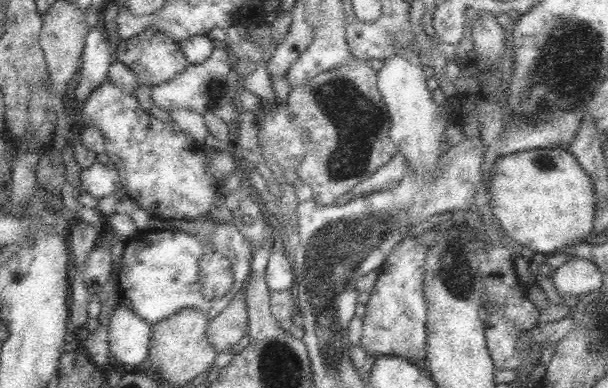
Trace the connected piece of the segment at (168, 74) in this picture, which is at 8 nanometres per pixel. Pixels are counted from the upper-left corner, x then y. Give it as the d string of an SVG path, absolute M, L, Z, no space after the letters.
M148 27L140 35L127 41L120 40L114 51L114 58L134 73L138 84L150 84L152 87L172 80L189 66L180 42L154 27Z

